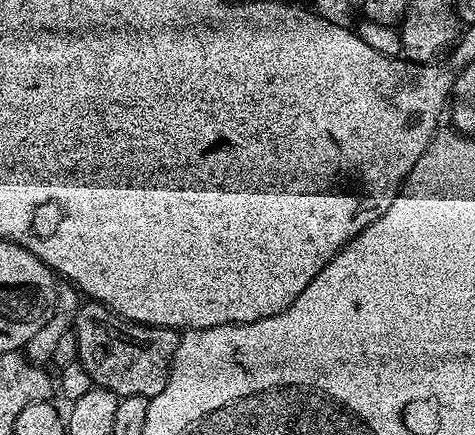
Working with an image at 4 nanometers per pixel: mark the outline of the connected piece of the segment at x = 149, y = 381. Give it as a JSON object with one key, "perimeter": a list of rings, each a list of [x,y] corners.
{"perimeter":[[[95,301],[81,302],[74,320],[76,332],[76,358],[90,373],[93,384],[105,387],[121,397],[146,397],[155,399],[162,389],[166,389],[168,373],[172,369],[172,358],[176,355],[176,346],[180,335],[170,327],[148,327],[144,323],[132,323],[115,315],[106,305]]]}

